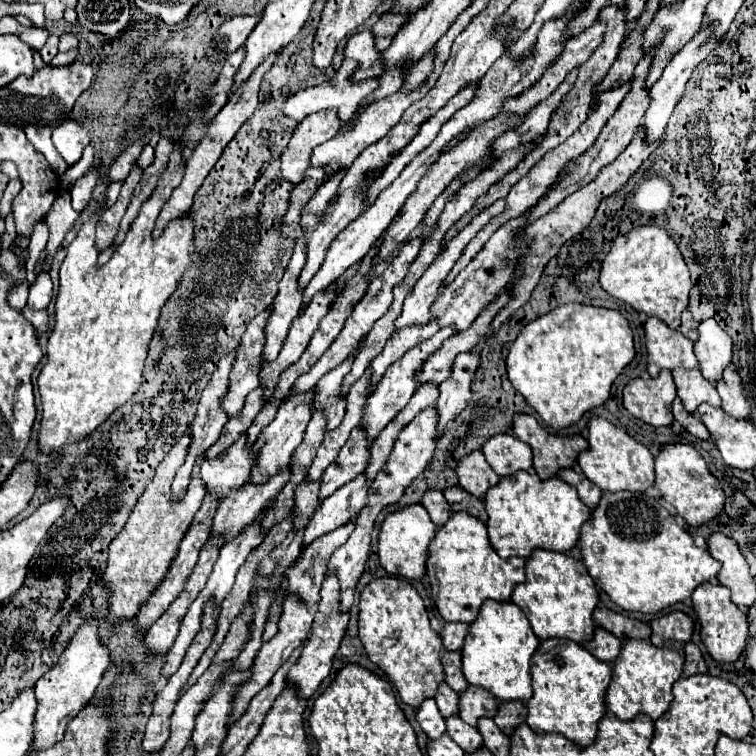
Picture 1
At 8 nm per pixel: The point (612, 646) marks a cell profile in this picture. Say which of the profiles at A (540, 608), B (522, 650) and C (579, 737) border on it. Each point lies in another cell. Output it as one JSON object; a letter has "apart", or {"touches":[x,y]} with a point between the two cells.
{"A":{"touches":[591,635]},"B":"apart","C":{"touches":[595,656]}}

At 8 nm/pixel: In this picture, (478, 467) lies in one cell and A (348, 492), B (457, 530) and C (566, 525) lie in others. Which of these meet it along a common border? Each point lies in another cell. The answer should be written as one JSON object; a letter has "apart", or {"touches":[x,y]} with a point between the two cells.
{"A":"apart","B":"apart","C":{"touches":[489,487]}}

